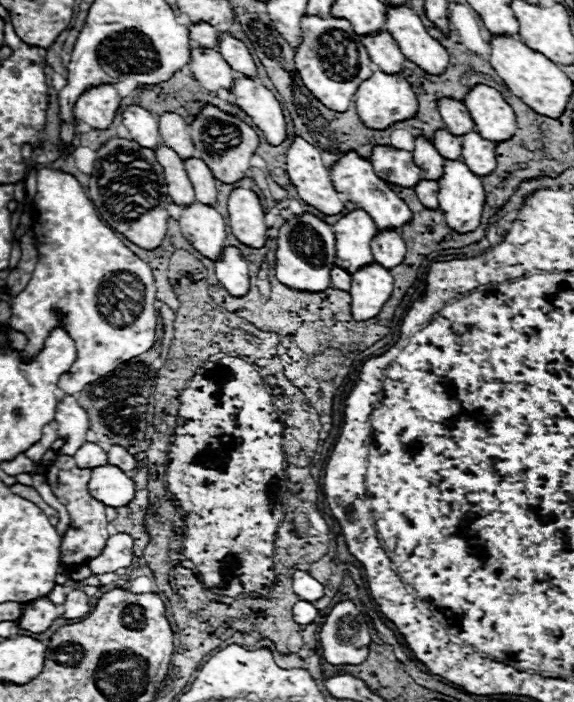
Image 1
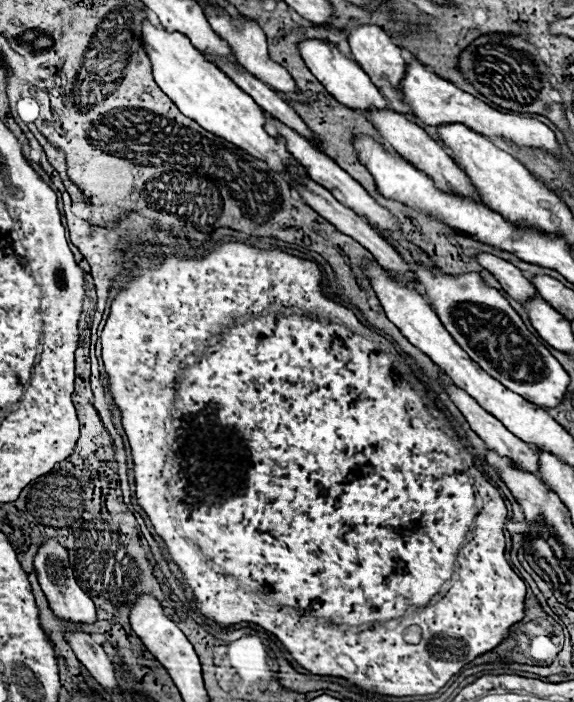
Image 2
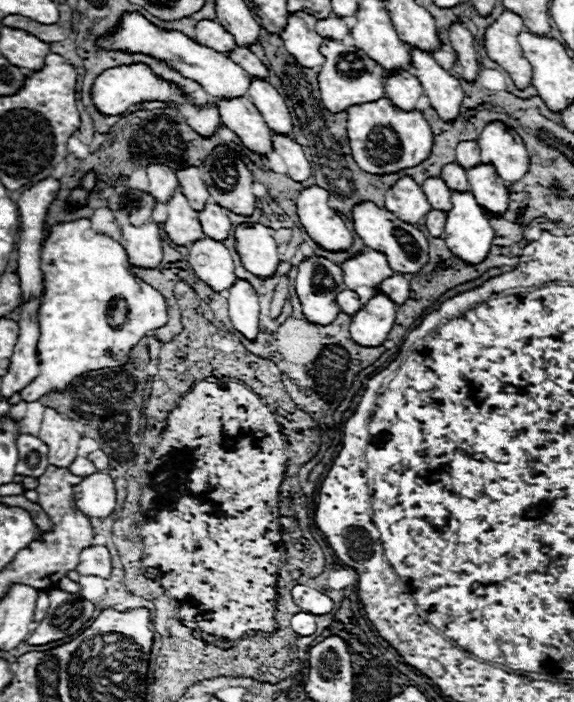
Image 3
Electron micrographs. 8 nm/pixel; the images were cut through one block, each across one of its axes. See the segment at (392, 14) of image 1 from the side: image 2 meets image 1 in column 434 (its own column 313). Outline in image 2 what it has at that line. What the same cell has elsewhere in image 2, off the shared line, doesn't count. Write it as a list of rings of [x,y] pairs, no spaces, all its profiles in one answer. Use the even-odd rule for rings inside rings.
[[[304,40],[298,46],[310,72],[324,84],[324,88],[332,96],[336,96],[336,100],[340,100],[340,104],[348,106],[350,110],[360,110],[360,112],[368,112],[368,108],[388,108],[388,102],[382,98],[378,88],[370,82],[366,72],[358,64],[354,64],[350,58],[346,58],[336,46],[324,40]]]

